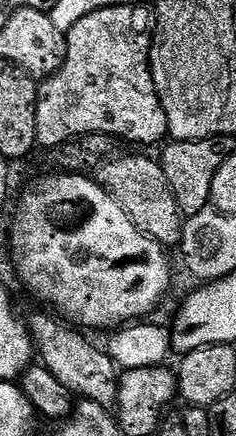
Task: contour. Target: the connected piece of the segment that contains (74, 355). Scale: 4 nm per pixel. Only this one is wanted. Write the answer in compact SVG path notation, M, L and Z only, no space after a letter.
M43 312L28 317L27 327L40 363L59 379L72 395L106 406L116 401L119 370L109 354L102 347L99 349L89 342L82 331L72 328L60 319L57 320Z

